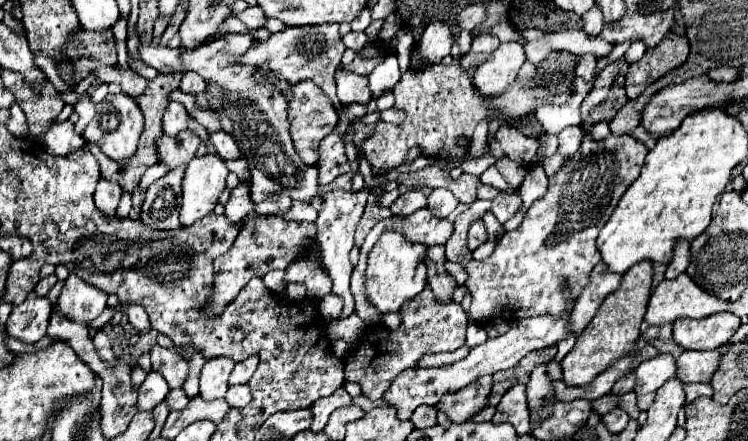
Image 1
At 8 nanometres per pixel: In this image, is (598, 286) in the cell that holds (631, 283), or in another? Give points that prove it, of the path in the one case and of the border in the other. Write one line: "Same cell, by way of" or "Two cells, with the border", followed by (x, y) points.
Two cells, with the border (577, 336), (581, 335), (589, 326), (591, 319), (601, 308), (603, 301), (617, 290), (617, 287), (621, 284), (622, 276)

